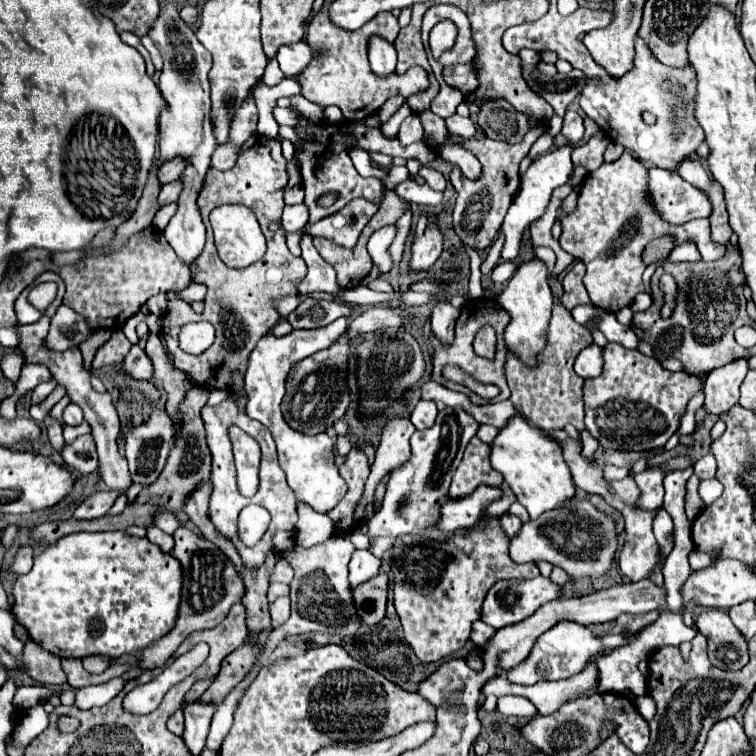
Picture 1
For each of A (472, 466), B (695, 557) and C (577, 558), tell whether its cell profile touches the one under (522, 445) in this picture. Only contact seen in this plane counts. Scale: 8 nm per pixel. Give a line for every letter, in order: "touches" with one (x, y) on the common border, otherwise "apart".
A: touches (493, 467)
B: apart
C: touches (550, 509)

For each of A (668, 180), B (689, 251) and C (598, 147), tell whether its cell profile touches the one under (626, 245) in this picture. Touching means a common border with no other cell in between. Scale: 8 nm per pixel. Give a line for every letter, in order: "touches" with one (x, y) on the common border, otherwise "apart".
A: touches (655, 210)
B: touches (693, 244)
C: touches (597, 167)

